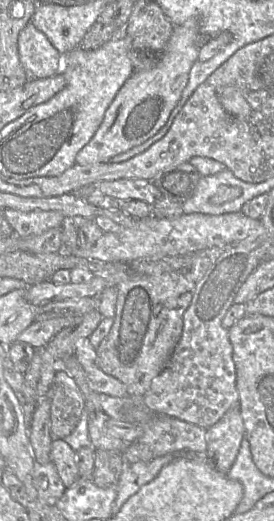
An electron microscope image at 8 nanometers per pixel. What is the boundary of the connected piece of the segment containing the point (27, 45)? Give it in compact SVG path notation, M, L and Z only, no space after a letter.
M31 22L19 34L18 53L30 78L49 78L61 72L64 56Z

